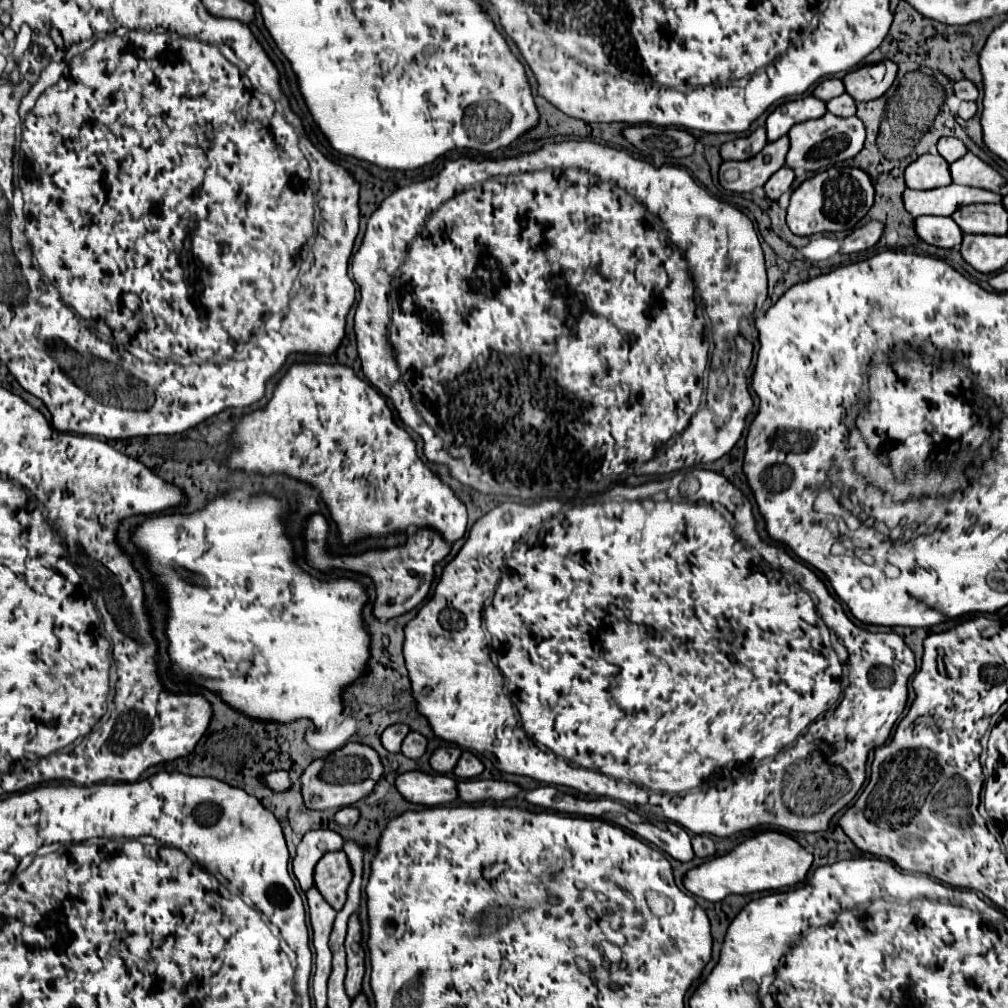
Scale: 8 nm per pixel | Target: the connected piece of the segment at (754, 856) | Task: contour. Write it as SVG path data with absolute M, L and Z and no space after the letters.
M760 831L756 837L740 843L730 853L708 859L684 875L684 887L706 901L722 901L732 893L756 893L764 889L784 889L804 881L812 865L812 853L782 831Z

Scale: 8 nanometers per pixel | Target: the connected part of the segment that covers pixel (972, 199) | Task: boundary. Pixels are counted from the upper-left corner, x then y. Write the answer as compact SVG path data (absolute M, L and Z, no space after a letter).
M948 185L930 191L914 191L906 189L904 207L912 217L920 215L952 215L956 209L972 203L1002 203L1002 195L980 189L980 187L962 187L962 185Z

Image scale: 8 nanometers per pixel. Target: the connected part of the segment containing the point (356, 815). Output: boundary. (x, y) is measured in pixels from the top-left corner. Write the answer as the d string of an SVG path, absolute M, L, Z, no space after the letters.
M344 807L344 809L340 809L338 813L336 813L336 821L340 823L340 825L354 825L354 823L358 823L358 819L360 819L360 809L356 809L356 807Z

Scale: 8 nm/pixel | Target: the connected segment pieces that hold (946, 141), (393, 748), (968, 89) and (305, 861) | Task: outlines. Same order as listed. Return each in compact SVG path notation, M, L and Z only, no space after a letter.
M942 137L938 141L938 153L950 163L958 161L962 155L966 155L966 151L968 151L968 147L956 137Z
M402 723L390 725L390 727L382 733L382 745L384 745L390 753L400 753L400 747L402 747L402 741L404 741L406 733L410 733L410 727L408 727L408 725L402 725Z
M962 79L962 81L954 83L954 95L962 101L976 101L978 99L978 87L972 81Z
M314 829L302 837L292 865L294 865L294 875L304 891L310 889L310 885L314 883L312 873L316 863L322 859L322 855L328 851L342 849L342 845L344 845L344 837L332 829Z

